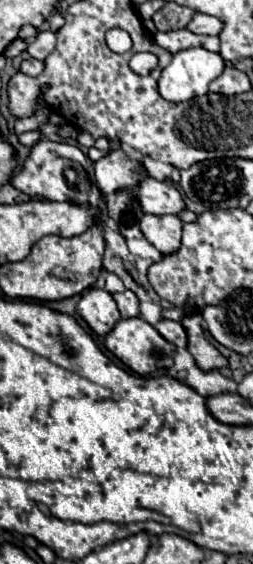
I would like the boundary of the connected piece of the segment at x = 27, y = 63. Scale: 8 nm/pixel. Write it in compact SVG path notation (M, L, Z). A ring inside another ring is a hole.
M34 58L24 60L20 65L20 71L32 77L40 75L43 72L43 69L44 63Z

